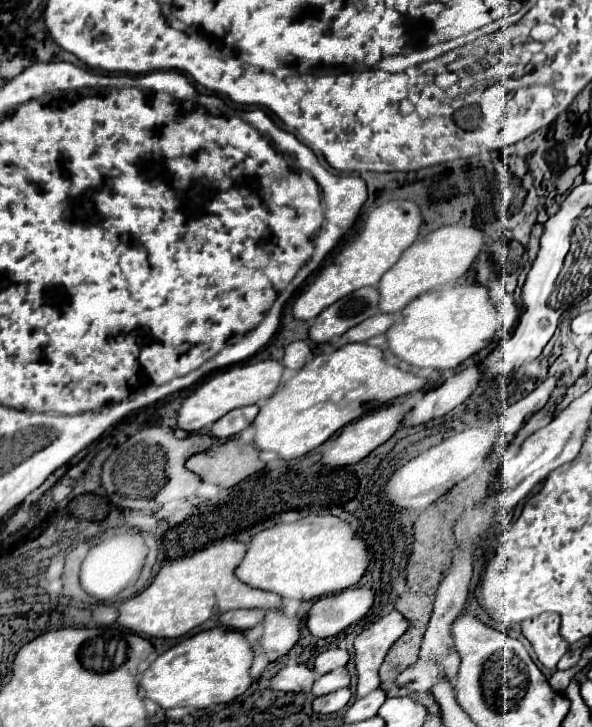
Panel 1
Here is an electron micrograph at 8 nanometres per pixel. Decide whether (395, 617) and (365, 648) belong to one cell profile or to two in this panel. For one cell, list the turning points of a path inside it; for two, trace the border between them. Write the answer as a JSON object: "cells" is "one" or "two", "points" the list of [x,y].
{"cells":"one","points":[[383,634]]}

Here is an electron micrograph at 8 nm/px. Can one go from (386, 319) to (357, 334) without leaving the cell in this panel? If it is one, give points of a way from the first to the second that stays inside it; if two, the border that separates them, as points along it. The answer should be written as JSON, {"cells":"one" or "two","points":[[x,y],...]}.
{"cells":"one","points":[[371,326]]}

